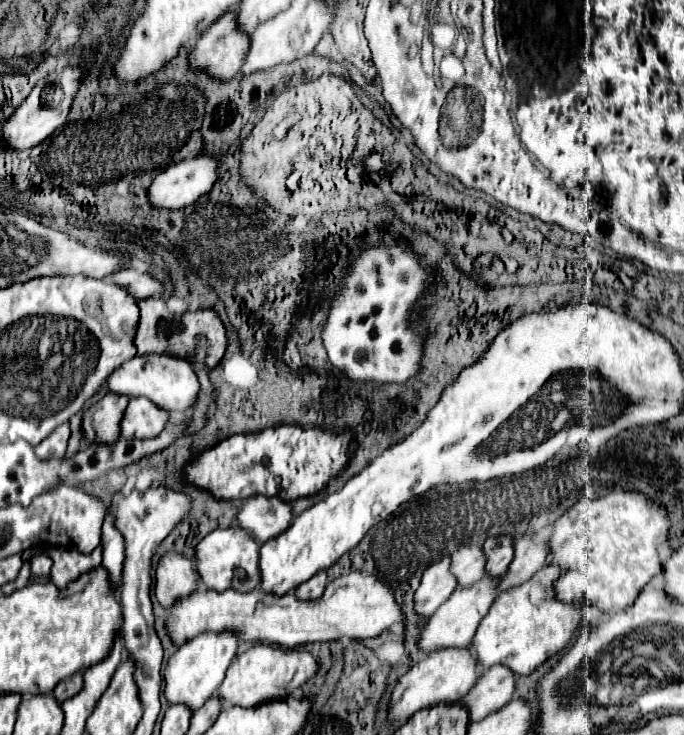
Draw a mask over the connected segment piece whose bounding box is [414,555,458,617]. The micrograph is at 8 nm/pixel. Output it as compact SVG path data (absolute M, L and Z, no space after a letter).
M446 555L444 559L436 561L434 565L430 565L424 575L422 575L422 583L414 595L416 599L416 613L428 617L432 615L456 589L458 581L452 573L452 557Z

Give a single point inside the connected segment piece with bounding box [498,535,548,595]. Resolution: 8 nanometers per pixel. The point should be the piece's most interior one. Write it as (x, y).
(531, 554)

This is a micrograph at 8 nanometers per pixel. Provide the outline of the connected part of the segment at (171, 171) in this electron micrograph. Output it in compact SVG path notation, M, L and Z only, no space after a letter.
M200 153L198 157L194 159L184 159L176 165L170 165L166 171L162 171L154 183L150 185L150 203L154 207L160 207L160 209L182 209L186 205L192 205L198 197L206 195L212 191L214 183L218 181L218 161L206 153Z

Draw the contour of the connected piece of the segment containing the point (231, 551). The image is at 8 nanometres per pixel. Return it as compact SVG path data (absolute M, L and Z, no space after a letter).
M238 525L216 529L210 535L206 535L196 545L196 555L198 555L200 579L210 589L216 589L216 591L234 589L240 593L248 593L260 585L260 567L258 567L260 545L248 531L238 529Z

